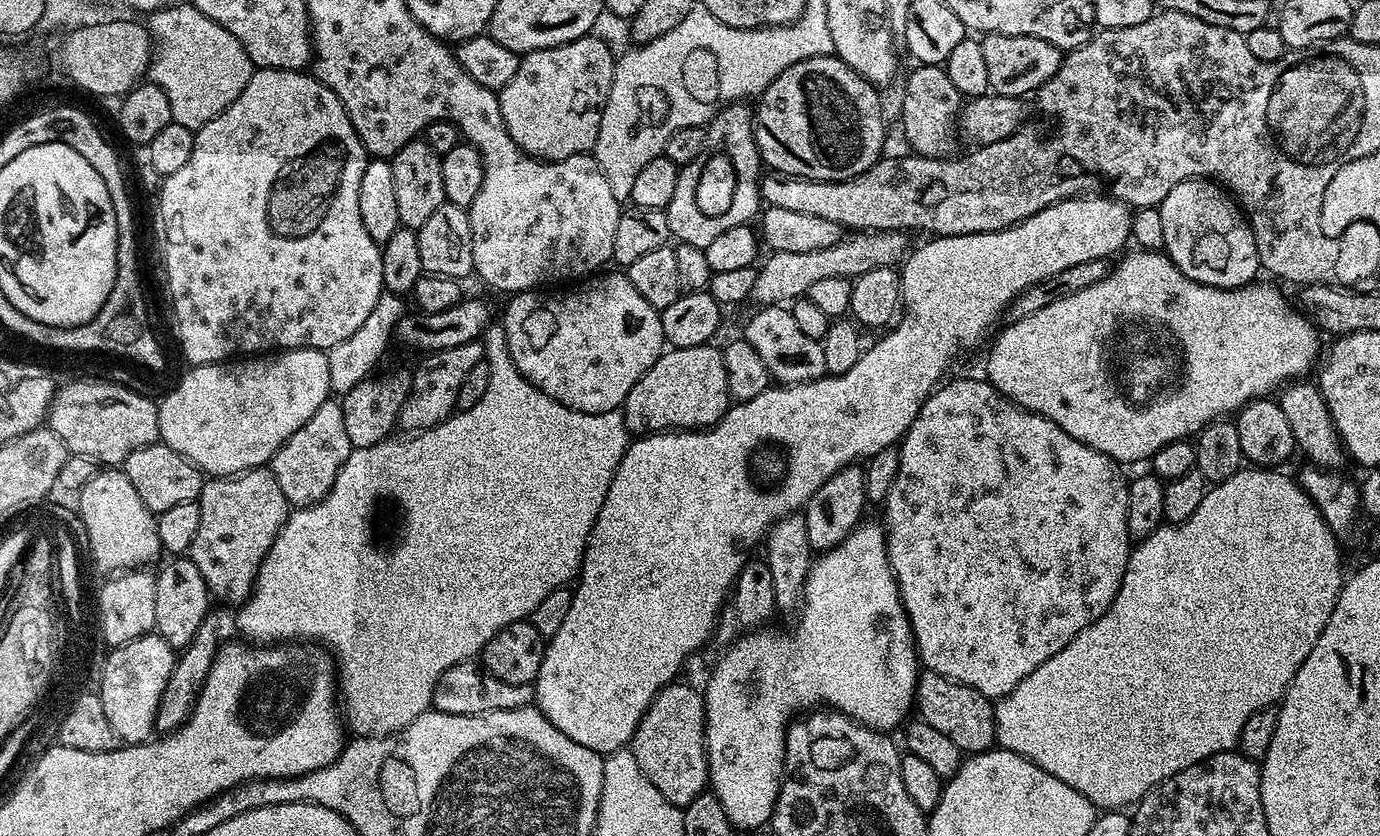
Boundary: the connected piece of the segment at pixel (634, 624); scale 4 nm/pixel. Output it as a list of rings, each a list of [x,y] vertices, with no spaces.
[[[1088,194],[1083,198],[1063,200],[1054,206],[1046,206],[1038,214],[1015,224],[1013,228],[1004,228],[1000,232],[975,232],[965,236],[936,236],[928,238],[921,248],[913,247],[903,261],[900,273],[900,298],[902,301],[902,315],[883,333],[884,336],[873,348],[865,347],[861,351],[858,362],[846,374],[841,376],[823,375],[811,384],[789,384],[787,386],[770,386],[758,398],[750,398],[733,403],[725,412],[724,417],[713,424],[711,428],[703,430],[669,430],[667,432],[654,432],[641,435],[627,445],[624,457],[606,490],[606,498],[602,502],[602,510],[592,527],[590,543],[584,549],[584,563],[582,575],[579,577],[580,585],[575,586],[570,602],[569,614],[562,626],[551,639],[545,643],[542,666],[538,670],[534,681],[536,690],[535,707],[566,738],[574,738],[582,746],[601,754],[619,752],[631,741],[636,732],[640,719],[654,702],[657,694],[673,683],[680,672],[680,667],[712,636],[716,628],[716,615],[720,607],[725,607],[730,593],[744,569],[746,557],[744,551],[752,548],[756,543],[767,537],[768,531],[778,520],[786,520],[789,516],[799,513],[808,501],[827,480],[838,474],[843,468],[855,465],[857,462],[867,462],[877,456],[882,450],[899,445],[908,428],[914,422],[921,406],[927,402],[934,389],[945,379],[948,367],[963,354],[964,348],[976,348],[988,335],[993,335],[992,327],[1007,313],[1011,303],[1017,296],[1021,296],[1027,288],[1036,284],[1044,284],[1052,280],[1064,270],[1078,266],[1080,262],[1091,260],[1108,260],[1125,243],[1129,243],[1132,235],[1132,212],[1127,204],[1113,200],[1107,195]]]

